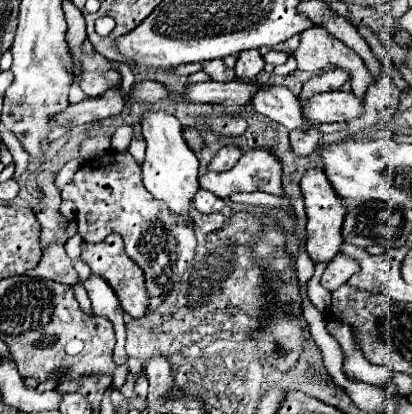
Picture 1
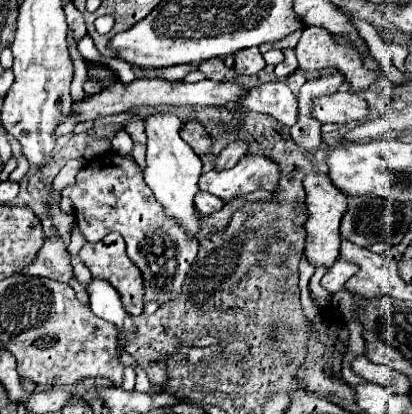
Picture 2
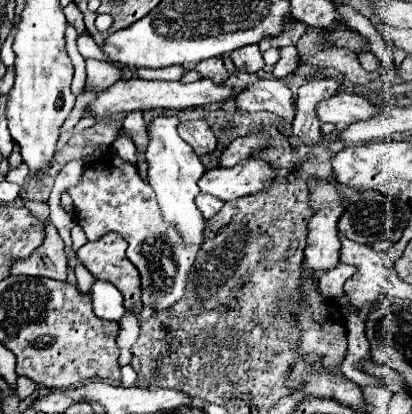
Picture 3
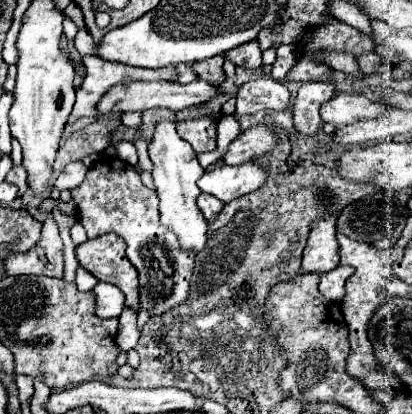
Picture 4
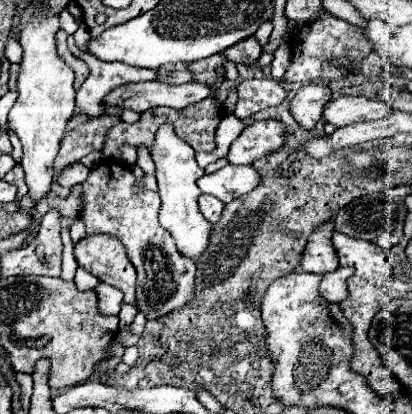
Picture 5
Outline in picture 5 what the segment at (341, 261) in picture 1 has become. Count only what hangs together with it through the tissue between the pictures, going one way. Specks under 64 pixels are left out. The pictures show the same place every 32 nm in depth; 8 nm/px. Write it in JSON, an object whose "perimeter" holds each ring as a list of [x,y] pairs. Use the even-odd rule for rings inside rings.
{"perimeter":[[[338,268],[330,274],[322,276],[320,282],[320,296],[328,302],[336,302],[340,304],[346,296],[348,296],[348,278],[354,274],[354,268]]]}

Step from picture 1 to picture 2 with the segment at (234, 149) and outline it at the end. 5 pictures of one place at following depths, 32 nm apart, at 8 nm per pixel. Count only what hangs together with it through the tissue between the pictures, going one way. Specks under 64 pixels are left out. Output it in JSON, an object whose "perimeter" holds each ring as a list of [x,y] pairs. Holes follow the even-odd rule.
{"perimeter":[[[234,140],[230,142],[216,158],[216,168],[224,170],[224,168],[232,168],[240,158],[244,158],[250,150],[250,142],[248,140]]]}

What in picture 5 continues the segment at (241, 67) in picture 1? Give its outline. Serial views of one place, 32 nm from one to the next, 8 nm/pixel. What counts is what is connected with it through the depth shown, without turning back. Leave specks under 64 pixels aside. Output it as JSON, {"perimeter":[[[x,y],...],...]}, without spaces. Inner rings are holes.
{"perimeter":[[[250,36],[248,40],[242,40],[240,44],[234,44],[232,48],[226,48],[224,50],[224,56],[230,60],[230,62],[236,62],[236,64],[254,64],[262,54],[262,48],[258,44],[258,40],[254,36]]]}

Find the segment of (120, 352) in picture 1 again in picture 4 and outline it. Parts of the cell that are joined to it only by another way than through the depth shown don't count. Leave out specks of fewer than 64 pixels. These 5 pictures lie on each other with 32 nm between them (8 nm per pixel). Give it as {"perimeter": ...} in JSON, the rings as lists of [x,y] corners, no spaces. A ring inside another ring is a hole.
{"perimeter":[[[98,282],[92,290],[96,294],[96,310],[102,318],[118,318],[124,308],[124,294],[106,282]]]}

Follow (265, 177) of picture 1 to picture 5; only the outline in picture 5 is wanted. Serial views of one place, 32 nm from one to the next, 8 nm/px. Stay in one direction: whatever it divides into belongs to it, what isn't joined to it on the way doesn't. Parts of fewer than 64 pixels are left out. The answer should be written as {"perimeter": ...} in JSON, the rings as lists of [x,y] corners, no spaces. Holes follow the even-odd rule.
{"perimeter":[[[248,164],[248,166],[224,166],[222,170],[216,170],[214,174],[206,174],[198,180],[198,188],[202,194],[216,196],[224,204],[248,194],[256,184],[260,182],[258,170]]]}

